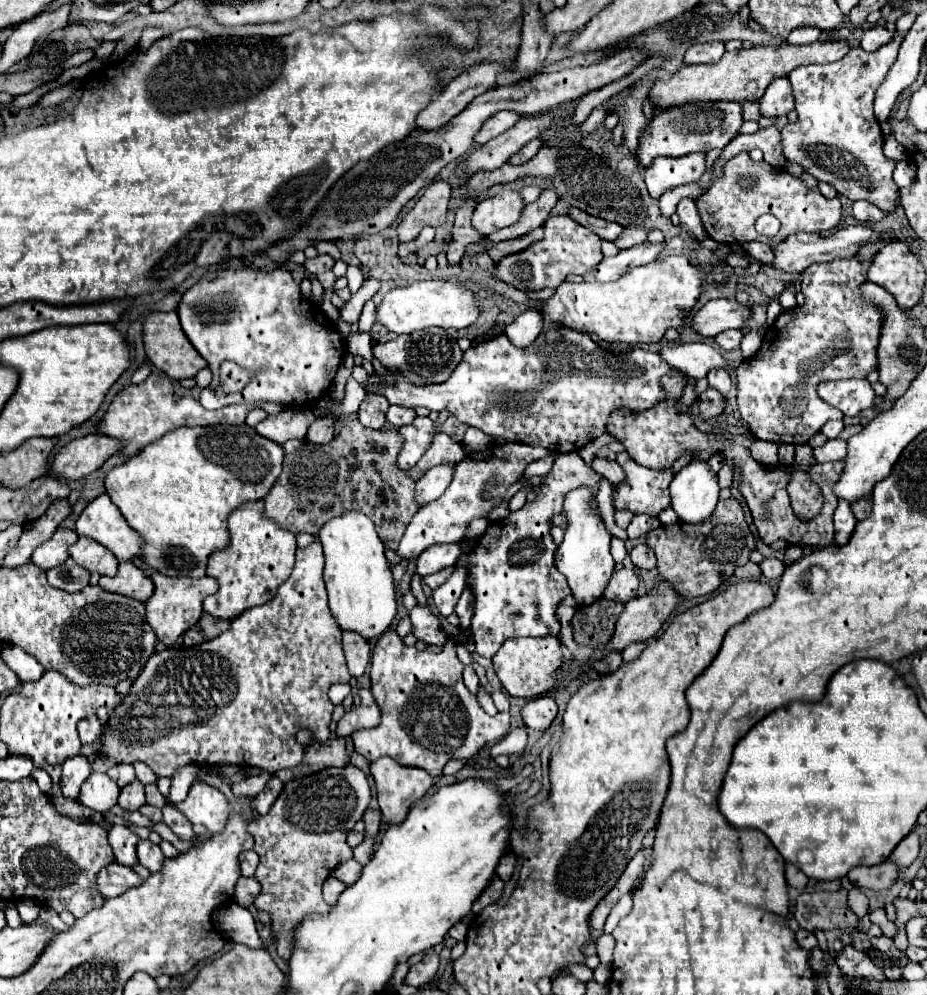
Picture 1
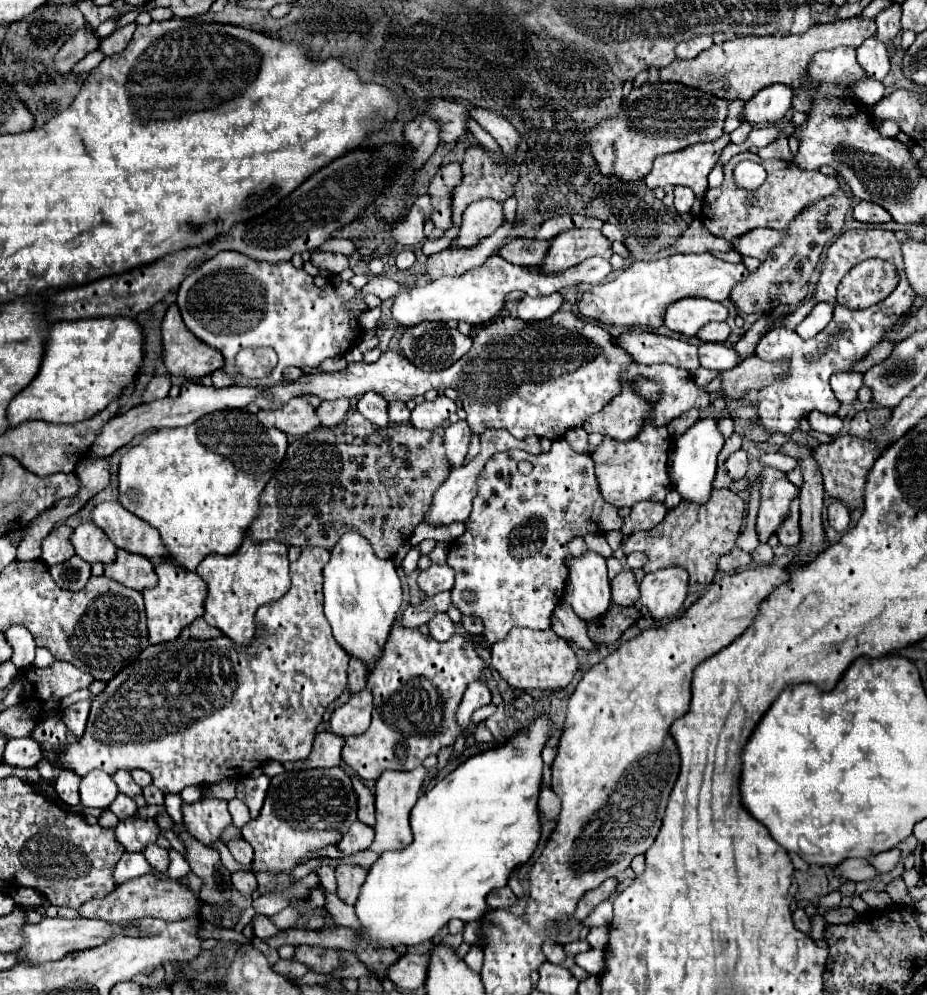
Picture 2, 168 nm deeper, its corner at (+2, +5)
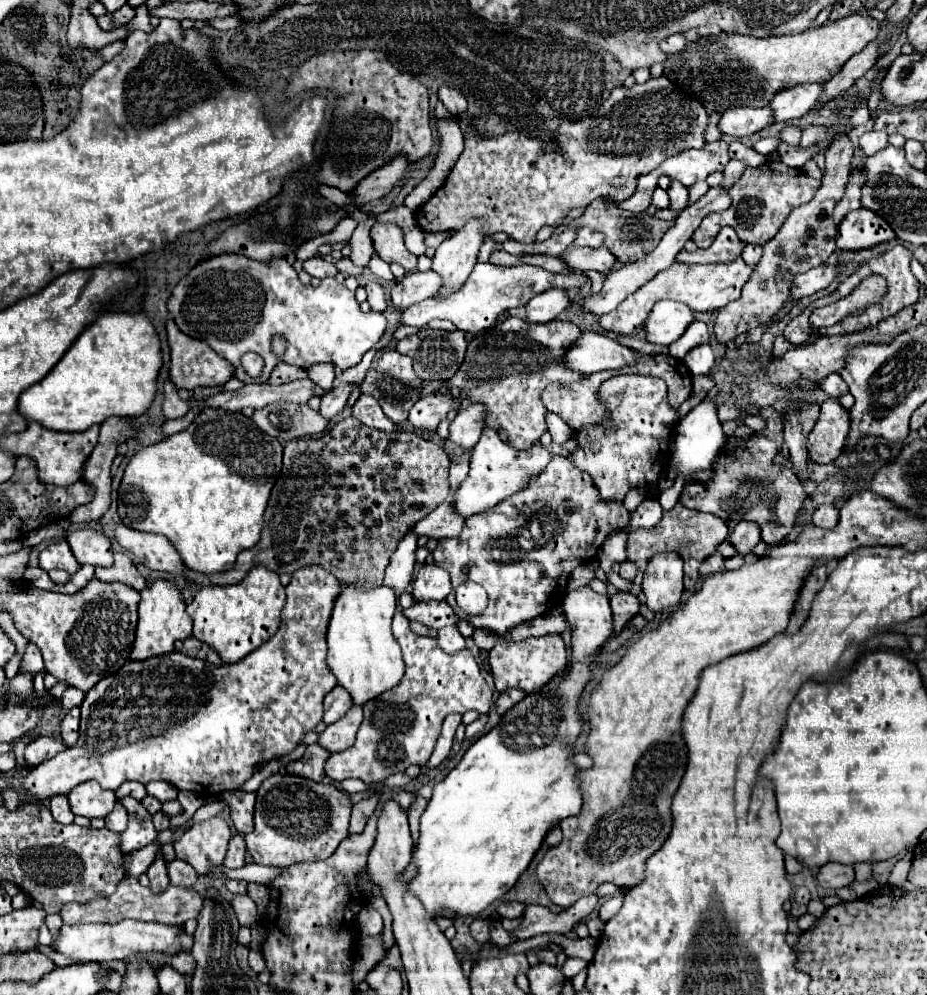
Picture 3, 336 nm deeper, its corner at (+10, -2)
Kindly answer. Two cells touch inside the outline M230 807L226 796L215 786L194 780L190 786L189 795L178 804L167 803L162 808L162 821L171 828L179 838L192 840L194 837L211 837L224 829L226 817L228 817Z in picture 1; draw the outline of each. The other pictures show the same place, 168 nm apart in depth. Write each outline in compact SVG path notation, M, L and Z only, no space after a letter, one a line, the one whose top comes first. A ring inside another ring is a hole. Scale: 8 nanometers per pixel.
M194 780L189 795L177 805L191 821L196 837L211 837L221 832L230 812L226 796L203 780Z
M167 803L162 808L162 821L171 828L179 838L192 840L196 835L193 833L191 821L187 819L184 812L176 803Z

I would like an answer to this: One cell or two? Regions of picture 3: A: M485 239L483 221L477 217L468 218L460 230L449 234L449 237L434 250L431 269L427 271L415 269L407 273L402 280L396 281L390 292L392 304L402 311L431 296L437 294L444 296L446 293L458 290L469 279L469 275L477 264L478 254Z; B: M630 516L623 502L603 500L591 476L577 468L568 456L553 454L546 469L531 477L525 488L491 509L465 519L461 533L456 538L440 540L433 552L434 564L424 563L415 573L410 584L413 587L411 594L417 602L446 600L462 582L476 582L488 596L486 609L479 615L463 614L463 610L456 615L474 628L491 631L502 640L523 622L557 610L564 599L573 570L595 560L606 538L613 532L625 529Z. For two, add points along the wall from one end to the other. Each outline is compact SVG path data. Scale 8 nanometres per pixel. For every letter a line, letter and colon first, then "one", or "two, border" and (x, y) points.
A: two, border (431, 269), (441, 279), (438, 293)
B: two, border (434, 564), (440, 565), (449, 574), (453, 589)

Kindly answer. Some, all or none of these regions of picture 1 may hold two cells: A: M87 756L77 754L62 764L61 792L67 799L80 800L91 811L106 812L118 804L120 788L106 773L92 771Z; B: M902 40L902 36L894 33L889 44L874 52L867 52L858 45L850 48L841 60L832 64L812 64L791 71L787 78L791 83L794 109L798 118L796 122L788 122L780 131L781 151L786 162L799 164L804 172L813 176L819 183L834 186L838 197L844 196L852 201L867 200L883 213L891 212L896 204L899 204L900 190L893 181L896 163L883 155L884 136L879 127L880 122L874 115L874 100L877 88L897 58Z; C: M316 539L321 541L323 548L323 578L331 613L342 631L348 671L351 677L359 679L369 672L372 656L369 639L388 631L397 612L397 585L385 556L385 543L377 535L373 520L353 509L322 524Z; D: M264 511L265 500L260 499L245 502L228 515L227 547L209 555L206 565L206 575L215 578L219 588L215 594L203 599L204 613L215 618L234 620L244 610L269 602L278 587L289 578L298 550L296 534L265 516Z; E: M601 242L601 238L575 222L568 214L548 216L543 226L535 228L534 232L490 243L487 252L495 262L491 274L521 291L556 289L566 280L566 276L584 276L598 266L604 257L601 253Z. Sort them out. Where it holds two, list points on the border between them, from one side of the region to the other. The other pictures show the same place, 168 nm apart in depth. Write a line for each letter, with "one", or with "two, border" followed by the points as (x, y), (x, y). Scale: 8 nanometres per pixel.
A: two, border (91, 770), (90, 774), (80, 785), (78, 798)
B: one
C: two, border (342, 631), (356, 631), (367, 641)
D: one
E: two, border (542, 226), (543, 235), (540, 239), (522, 250), (503, 255), (495, 262)

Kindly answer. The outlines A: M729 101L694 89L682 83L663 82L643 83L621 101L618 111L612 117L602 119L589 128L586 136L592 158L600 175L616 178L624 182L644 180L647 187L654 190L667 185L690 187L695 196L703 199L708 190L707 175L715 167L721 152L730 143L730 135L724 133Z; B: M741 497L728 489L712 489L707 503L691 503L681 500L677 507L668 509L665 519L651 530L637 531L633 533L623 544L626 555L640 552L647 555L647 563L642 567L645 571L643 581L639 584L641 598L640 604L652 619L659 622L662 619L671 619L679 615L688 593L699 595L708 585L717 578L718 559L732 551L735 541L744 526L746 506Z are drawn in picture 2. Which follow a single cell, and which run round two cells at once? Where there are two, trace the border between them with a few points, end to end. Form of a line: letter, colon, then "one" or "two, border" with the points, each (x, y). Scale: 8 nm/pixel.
A: two, border (724, 134), (710, 141), (694, 142), (679, 150), (659, 154), (644, 179)
B: two, border (646, 573), (663, 566), (679, 564), (688, 574), (688, 592)

